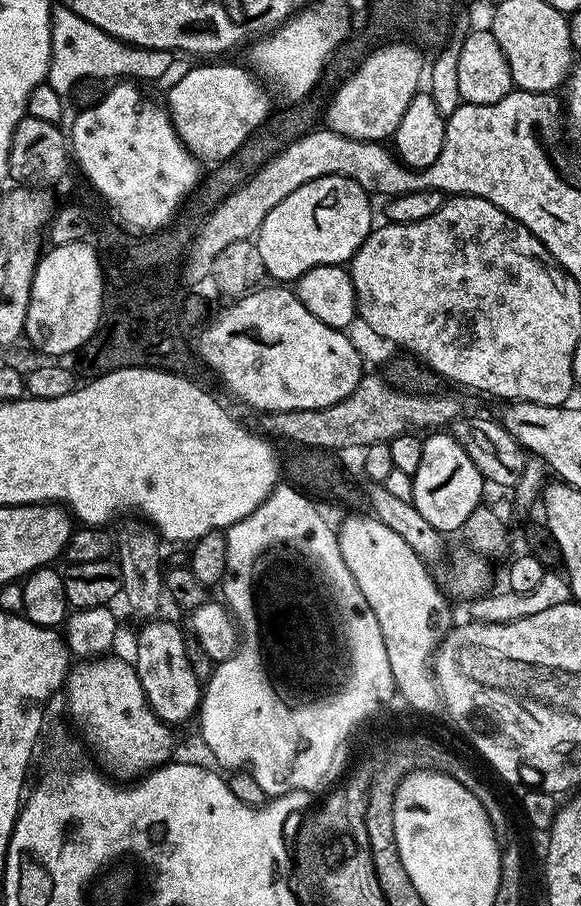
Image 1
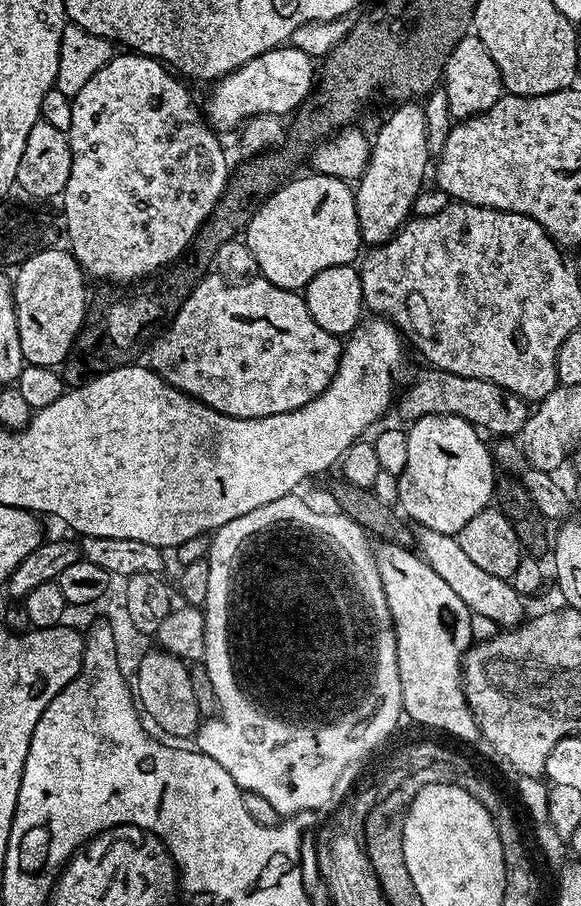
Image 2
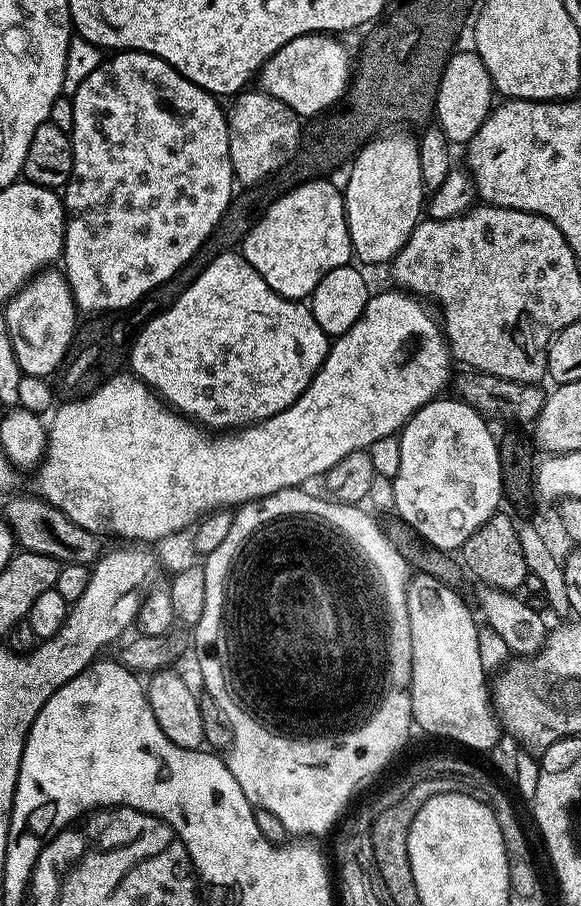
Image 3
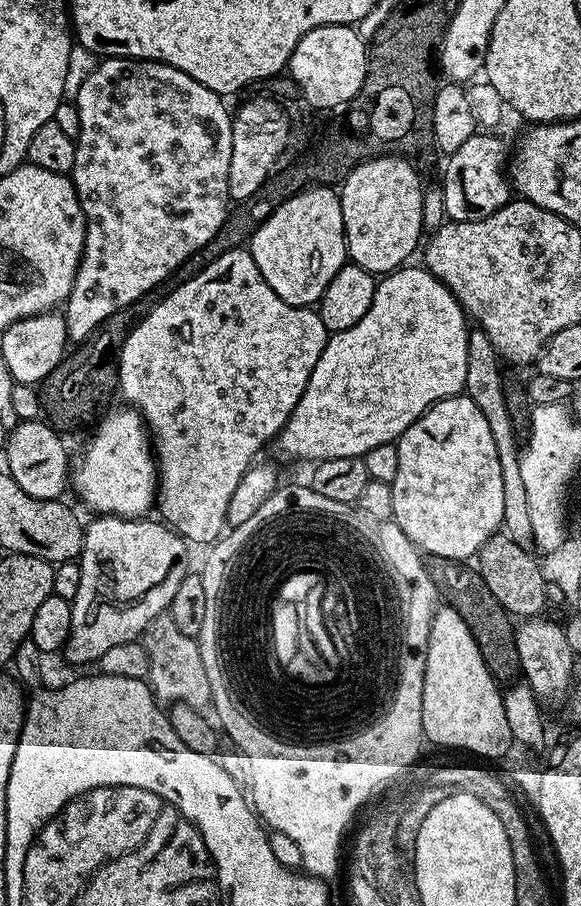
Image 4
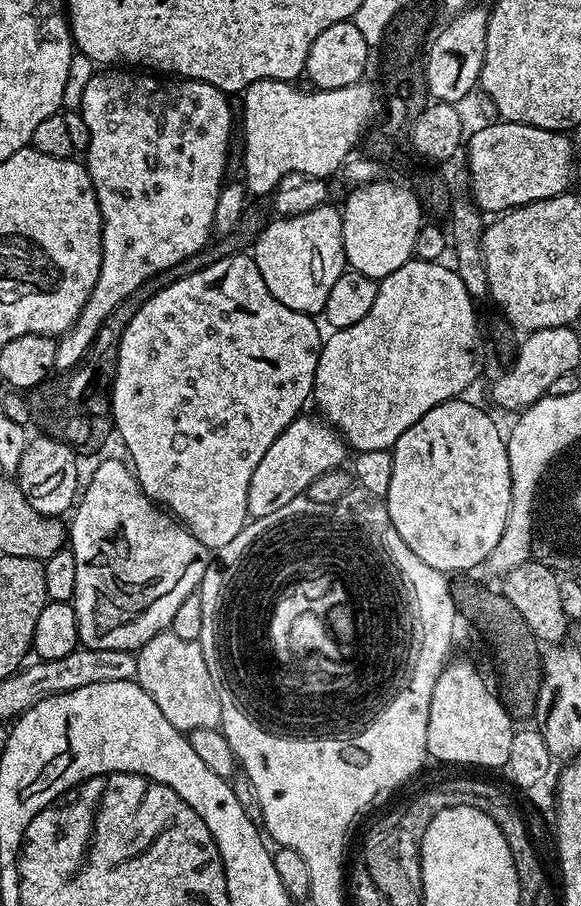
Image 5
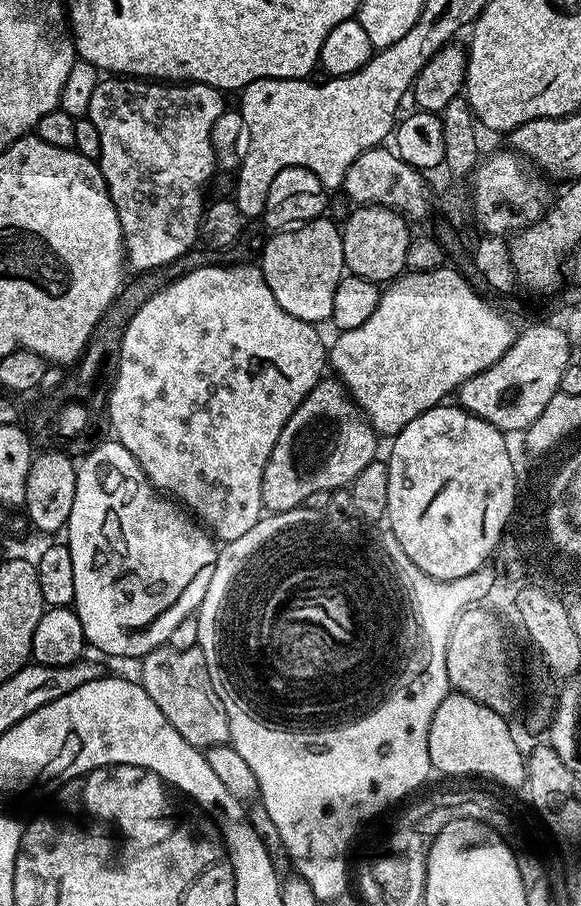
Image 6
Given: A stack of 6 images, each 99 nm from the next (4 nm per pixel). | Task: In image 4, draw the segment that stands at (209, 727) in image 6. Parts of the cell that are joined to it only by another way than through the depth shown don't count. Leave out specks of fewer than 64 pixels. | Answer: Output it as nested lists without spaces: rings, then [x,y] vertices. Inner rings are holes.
[[[167,614],[154,618],[146,626],[142,643],[148,655],[147,683],[150,685],[157,701],[172,704],[189,704],[192,708],[203,709],[212,699],[210,678],[206,678],[206,666],[202,666],[202,654],[197,637],[182,634],[174,626],[174,618]]]

